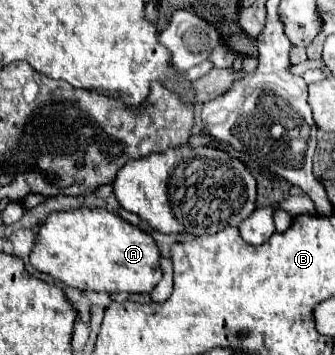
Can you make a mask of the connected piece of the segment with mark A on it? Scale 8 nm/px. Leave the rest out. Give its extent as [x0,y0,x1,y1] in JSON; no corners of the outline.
[29,208,161,292]

